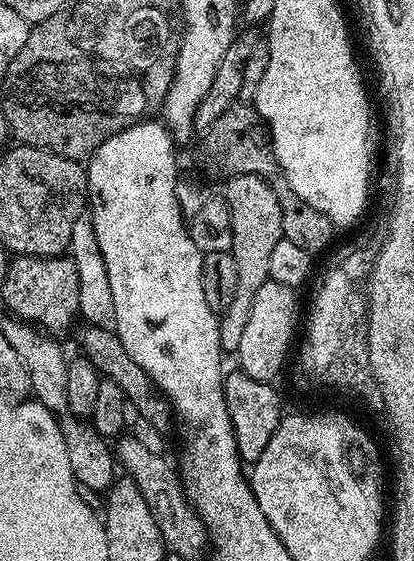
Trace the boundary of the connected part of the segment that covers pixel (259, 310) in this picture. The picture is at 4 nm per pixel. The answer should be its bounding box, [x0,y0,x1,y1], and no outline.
[235,281,297,383]

